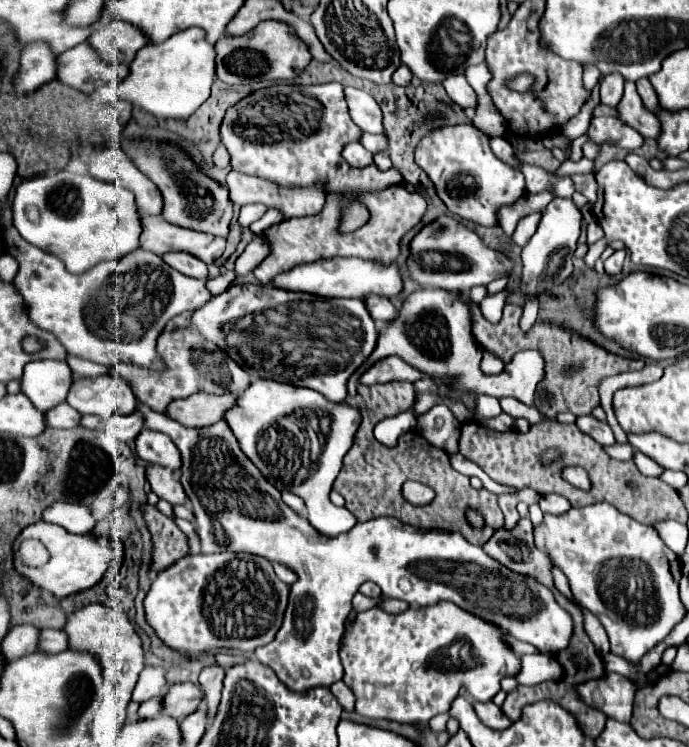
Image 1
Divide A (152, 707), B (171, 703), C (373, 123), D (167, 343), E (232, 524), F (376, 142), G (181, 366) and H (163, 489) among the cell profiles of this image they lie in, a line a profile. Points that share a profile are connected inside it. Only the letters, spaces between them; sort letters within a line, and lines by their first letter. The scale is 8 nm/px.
A
B
C
D G
E
F
H

